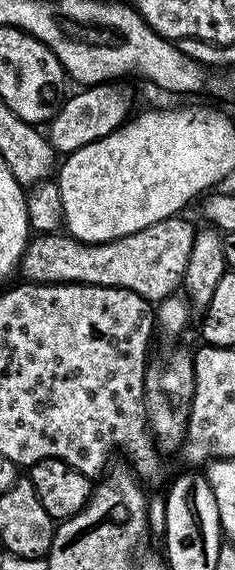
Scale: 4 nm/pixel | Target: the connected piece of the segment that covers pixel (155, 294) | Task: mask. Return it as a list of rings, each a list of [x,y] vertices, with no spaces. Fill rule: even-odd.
[[[185,215],[169,216],[136,234],[128,234],[119,240],[110,240],[106,244],[85,244],[69,234],[38,234],[27,244],[20,276],[23,281],[32,284],[91,284],[92,286],[108,286],[123,288],[140,294],[145,300],[157,302],[165,299],[175,291],[174,288],[183,283],[188,266],[188,254],[194,241],[195,225],[185,220]]]

